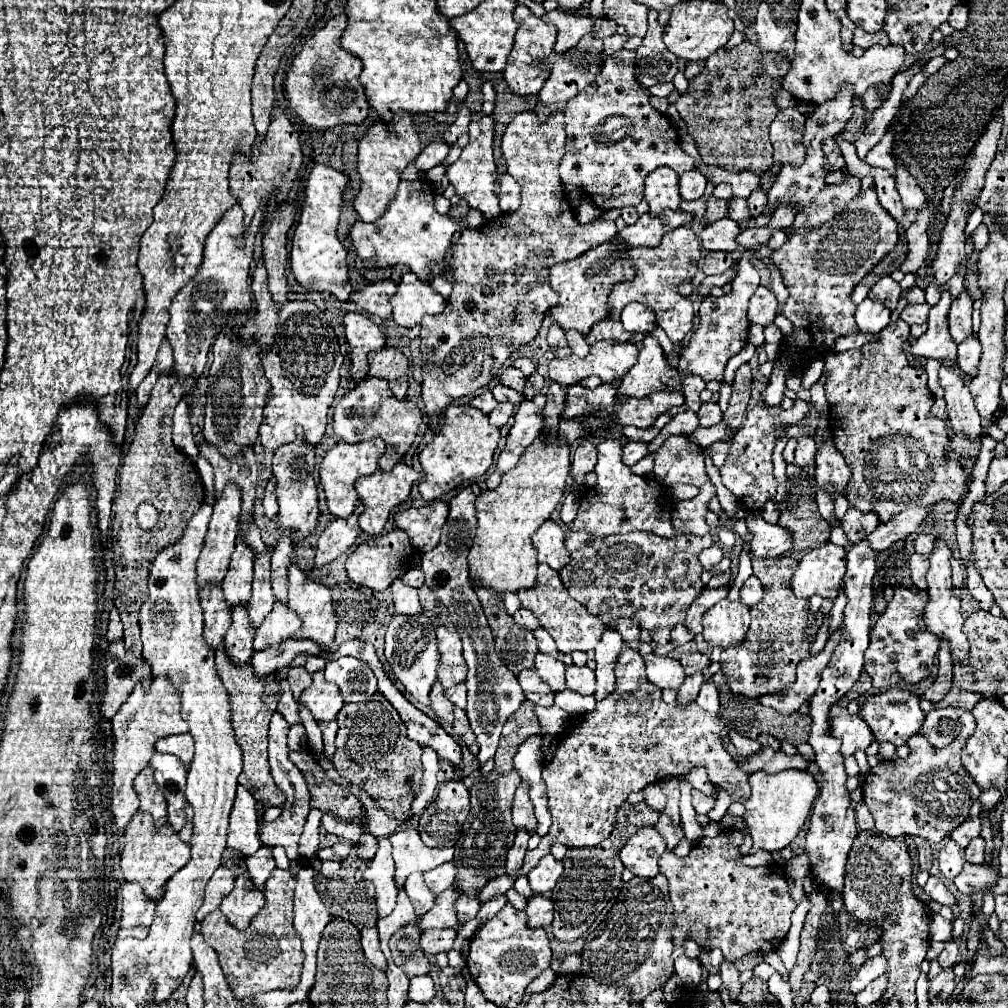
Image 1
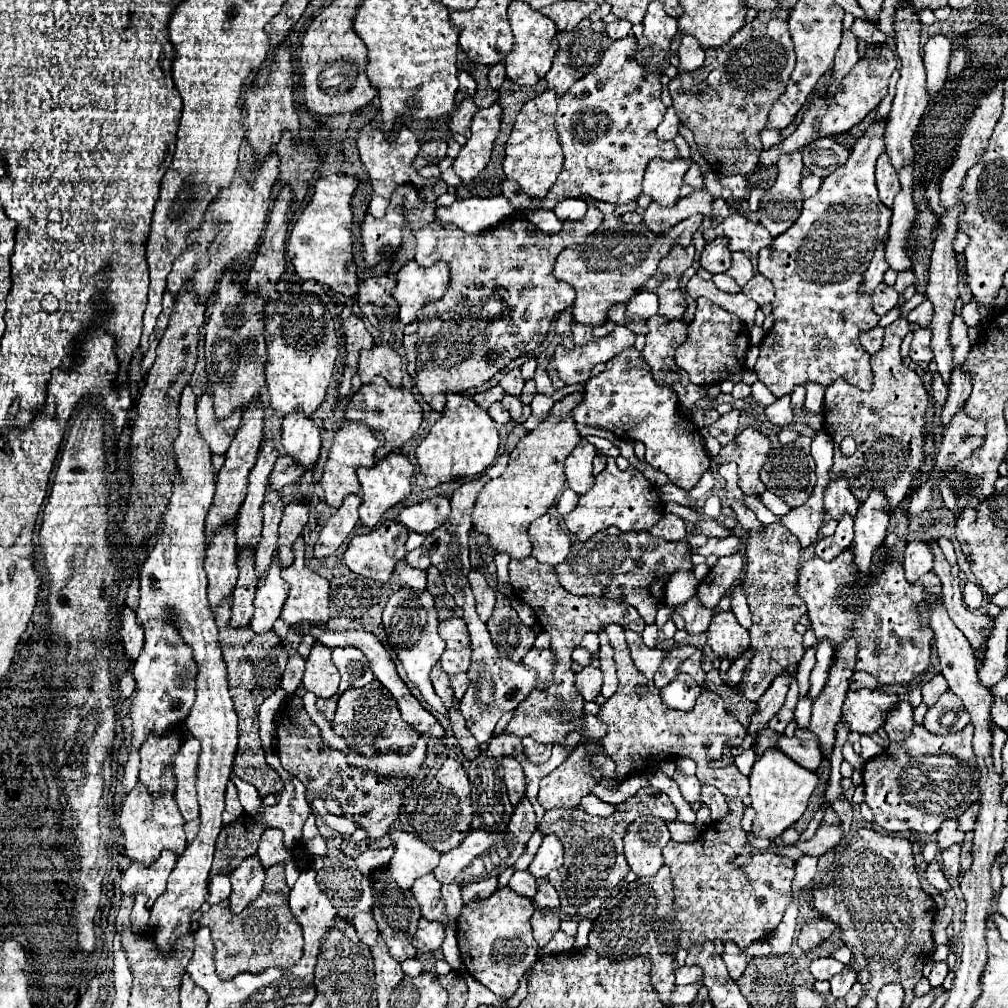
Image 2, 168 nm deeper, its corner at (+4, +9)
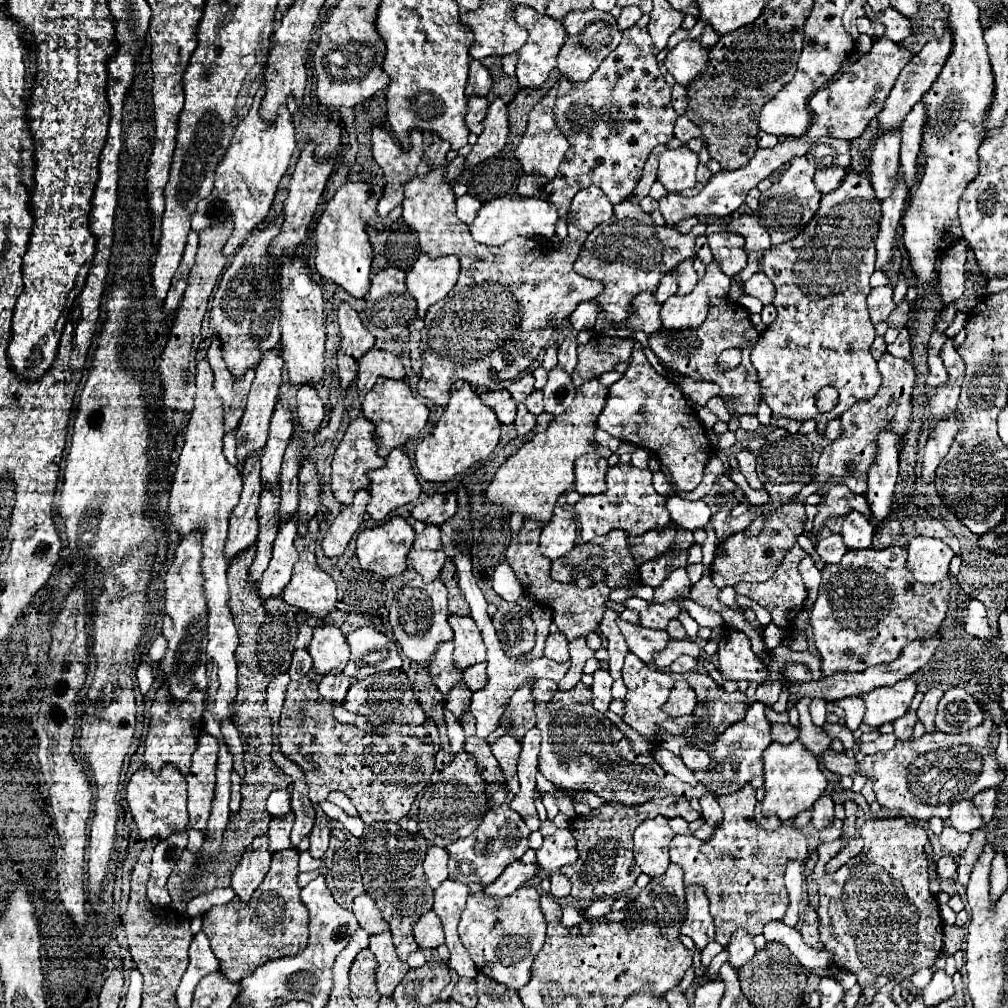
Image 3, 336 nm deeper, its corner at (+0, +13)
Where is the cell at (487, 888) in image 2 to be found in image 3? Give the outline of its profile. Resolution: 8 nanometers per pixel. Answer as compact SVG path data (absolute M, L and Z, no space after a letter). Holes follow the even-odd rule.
M514 861L512 865L508 865L508 869L504 869L504 873L492 885L486 885L484 891L492 897L508 897L526 881L530 881L538 873L538 869L540 869L538 865Z

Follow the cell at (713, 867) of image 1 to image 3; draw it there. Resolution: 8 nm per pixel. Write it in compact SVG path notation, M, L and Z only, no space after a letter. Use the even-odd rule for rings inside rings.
M746 785L742 791L726 797L718 797L718 803L724 811L724 821L714 829L712 839L698 841L694 835L674 835L670 843L670 859L682 867L684 883L700 883L706 889L706 897L710 901L710 915L716 925L716 943L722 947L728 945L730 935L736 929L748 929L754 935L760 935L764 925L776 919L782 919L788 909L788 891L784 887L784 869L786 863L796 859L804 861L808 855L806 837L792 825L782 823L778 831L764 831L754 821L754 805L756 805L756 789Z

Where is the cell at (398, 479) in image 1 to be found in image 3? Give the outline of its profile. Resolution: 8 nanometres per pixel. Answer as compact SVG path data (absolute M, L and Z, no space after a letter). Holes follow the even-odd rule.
M394 449L386 457L386 465L370 471L368 477L372 499L366 511L374 521L382 521L396 507L416 501L422 491L408 455L400 449Z

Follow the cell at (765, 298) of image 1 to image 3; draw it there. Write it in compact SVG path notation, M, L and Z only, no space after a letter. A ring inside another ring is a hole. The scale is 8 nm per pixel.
M756 273L752 275L746 283L744 283L744 289L748 295L760 299L764 305L772 303L772 297L774 297L774 289L772 289L772 281L768 281L768 277L764 273Z

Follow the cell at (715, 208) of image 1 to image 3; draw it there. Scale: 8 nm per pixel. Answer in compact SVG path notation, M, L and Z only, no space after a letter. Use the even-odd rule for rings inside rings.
M622 201L614 207L614 215L610 221L598 225L586 239L584 249L576 259L576 273L600 279L604 283L604 291L600 299L596 297L602 311L606 311L608 321L620 323L628 319L632 309L632 299L642 291L656 291L660 279L670 273L676 263L690 259L696 255L694 241L698 235L704 235L706 225L700 223L692 227L688 235L680 235L674 227L658 227L648 213L644 213L638 205L630 201Z

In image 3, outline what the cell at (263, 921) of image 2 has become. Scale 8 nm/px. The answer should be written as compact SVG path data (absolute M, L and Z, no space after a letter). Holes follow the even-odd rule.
M296 849L274 853L270 871L246 905L234 897L226 905L212 907L202 917L202 933L210 939L210 947L220 961L220 971L230 981L242 981L256 967L272 959L296 955L308 943L308 909L300 899L298 873Z

